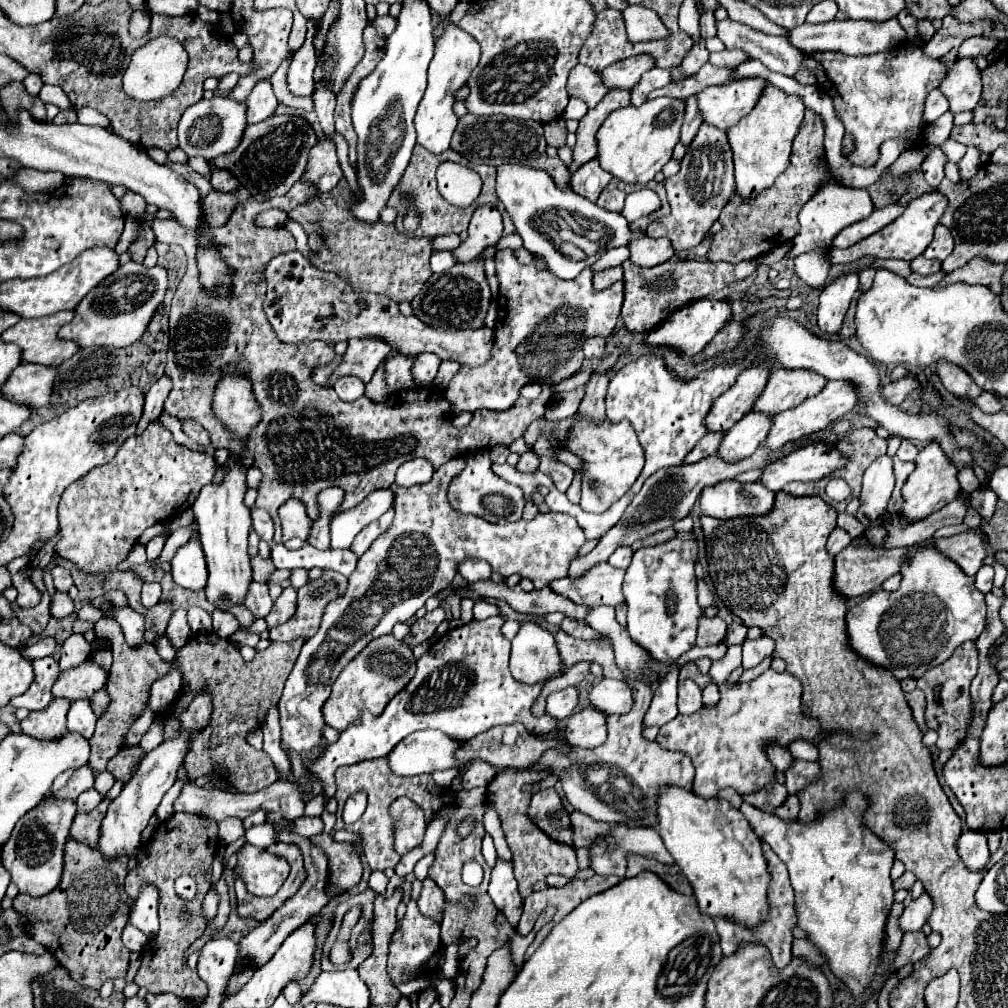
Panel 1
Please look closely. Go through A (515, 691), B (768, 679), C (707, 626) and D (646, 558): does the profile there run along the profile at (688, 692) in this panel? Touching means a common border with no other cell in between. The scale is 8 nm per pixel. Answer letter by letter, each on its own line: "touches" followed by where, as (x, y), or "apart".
A: apart
B: touches (692, 712)
C: apart
D: touches (676, 698)

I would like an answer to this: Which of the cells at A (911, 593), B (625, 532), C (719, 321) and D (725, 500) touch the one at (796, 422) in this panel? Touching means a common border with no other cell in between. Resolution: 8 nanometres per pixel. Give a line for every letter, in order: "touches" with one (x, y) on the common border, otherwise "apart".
A: apart
B: touches (785, 443)
C: apart
D: apart

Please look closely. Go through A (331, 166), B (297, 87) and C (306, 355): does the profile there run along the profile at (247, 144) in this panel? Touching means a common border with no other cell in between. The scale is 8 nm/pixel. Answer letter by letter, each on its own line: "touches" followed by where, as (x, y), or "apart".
A: touches (308, 158)
B: apart
C: touches (277, 196)

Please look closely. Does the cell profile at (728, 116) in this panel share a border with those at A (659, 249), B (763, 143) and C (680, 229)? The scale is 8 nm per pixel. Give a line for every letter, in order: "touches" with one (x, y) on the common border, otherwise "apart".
A: apart
B: touches (751, 109)
C: touches (713, 125)

